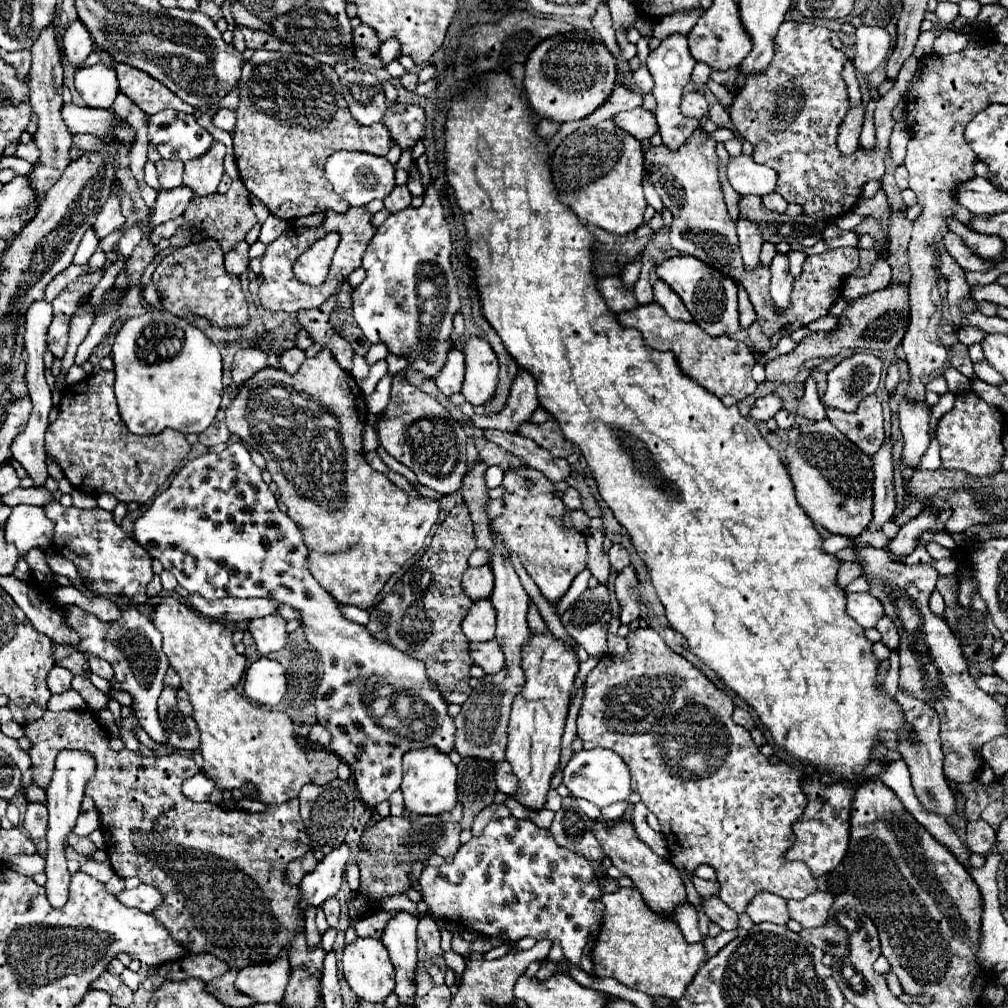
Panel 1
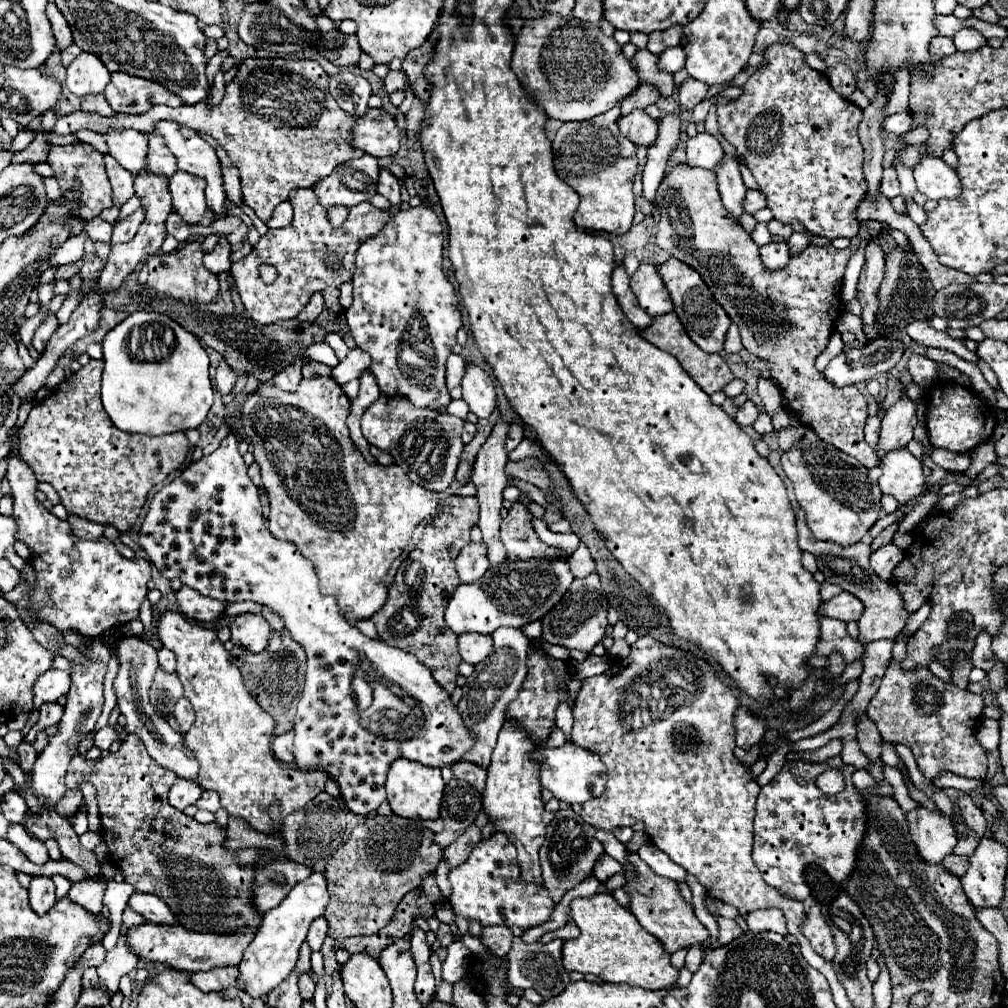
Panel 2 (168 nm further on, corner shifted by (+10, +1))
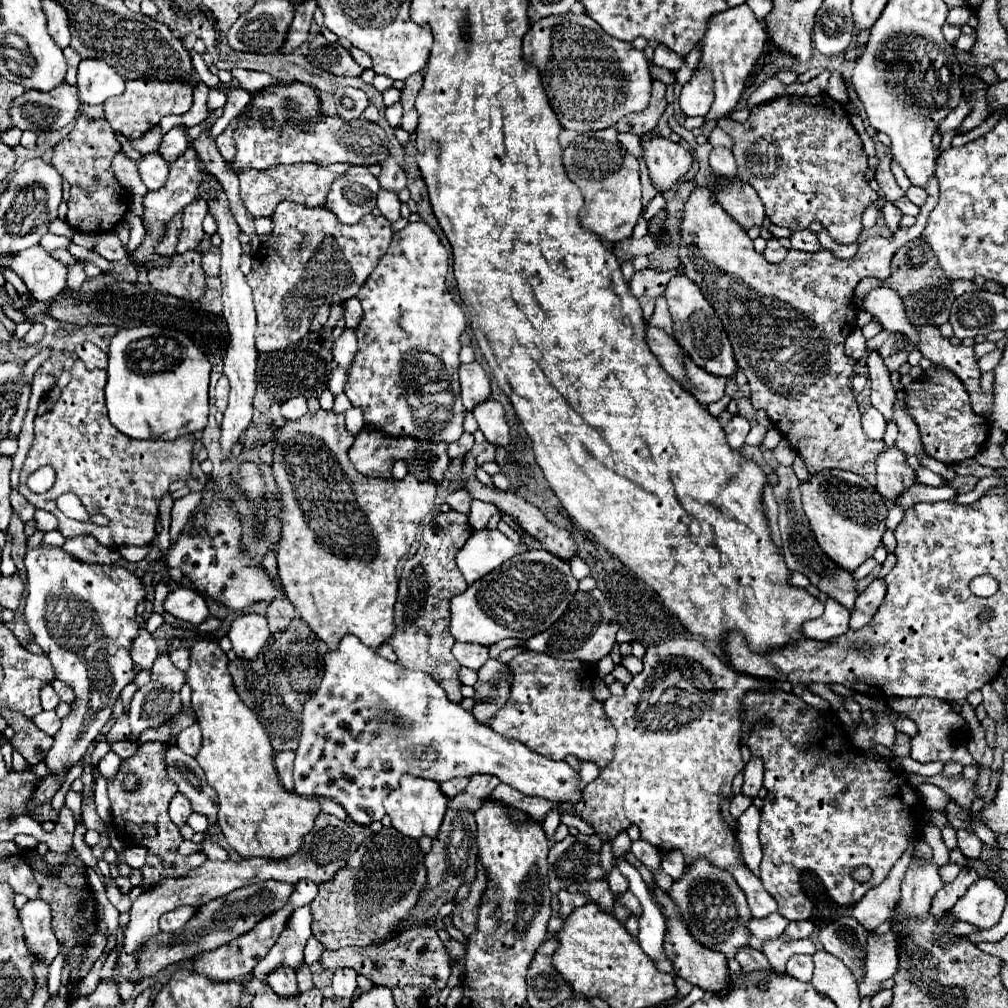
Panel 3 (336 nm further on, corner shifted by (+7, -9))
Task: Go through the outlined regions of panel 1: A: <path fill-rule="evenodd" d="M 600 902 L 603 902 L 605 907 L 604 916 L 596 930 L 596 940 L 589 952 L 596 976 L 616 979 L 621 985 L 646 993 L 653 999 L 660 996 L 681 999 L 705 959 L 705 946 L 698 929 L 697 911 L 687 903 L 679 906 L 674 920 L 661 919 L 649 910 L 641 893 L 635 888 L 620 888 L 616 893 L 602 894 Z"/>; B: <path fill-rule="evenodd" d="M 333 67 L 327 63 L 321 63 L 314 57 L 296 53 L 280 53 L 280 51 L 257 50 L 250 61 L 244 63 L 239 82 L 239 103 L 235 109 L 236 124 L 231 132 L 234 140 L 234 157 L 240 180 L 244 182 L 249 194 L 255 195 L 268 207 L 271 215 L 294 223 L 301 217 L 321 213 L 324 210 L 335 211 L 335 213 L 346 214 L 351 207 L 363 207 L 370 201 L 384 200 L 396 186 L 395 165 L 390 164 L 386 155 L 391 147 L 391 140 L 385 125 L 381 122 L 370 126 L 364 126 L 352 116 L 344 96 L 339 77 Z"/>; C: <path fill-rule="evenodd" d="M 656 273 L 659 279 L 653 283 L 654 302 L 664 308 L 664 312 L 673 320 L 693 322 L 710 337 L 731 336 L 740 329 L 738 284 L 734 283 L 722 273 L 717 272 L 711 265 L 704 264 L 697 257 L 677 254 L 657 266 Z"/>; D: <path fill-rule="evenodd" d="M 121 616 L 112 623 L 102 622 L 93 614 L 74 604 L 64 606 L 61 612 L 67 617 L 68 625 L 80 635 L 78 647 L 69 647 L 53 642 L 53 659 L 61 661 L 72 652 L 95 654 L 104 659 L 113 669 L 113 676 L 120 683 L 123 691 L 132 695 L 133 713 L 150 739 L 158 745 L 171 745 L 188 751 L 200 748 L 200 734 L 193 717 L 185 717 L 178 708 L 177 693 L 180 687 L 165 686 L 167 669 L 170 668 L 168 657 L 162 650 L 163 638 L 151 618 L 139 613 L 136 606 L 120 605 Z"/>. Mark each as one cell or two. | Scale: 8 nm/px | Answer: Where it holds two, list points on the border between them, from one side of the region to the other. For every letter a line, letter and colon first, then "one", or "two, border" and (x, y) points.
A: two, border (673, 922), (677, 924), (681, 934), (690, 943), (701, 942)
B: two, border (385, 156), (341, 149), (326, 160), (323, 166), (325, 178), (332, 189), (351, 206)
C: two, border (659, 279), (679, 297), (693, 321)
D: two, border (165, 686), (159, 694), (156, 707), (158, 718), (166, 732), (169, 743)

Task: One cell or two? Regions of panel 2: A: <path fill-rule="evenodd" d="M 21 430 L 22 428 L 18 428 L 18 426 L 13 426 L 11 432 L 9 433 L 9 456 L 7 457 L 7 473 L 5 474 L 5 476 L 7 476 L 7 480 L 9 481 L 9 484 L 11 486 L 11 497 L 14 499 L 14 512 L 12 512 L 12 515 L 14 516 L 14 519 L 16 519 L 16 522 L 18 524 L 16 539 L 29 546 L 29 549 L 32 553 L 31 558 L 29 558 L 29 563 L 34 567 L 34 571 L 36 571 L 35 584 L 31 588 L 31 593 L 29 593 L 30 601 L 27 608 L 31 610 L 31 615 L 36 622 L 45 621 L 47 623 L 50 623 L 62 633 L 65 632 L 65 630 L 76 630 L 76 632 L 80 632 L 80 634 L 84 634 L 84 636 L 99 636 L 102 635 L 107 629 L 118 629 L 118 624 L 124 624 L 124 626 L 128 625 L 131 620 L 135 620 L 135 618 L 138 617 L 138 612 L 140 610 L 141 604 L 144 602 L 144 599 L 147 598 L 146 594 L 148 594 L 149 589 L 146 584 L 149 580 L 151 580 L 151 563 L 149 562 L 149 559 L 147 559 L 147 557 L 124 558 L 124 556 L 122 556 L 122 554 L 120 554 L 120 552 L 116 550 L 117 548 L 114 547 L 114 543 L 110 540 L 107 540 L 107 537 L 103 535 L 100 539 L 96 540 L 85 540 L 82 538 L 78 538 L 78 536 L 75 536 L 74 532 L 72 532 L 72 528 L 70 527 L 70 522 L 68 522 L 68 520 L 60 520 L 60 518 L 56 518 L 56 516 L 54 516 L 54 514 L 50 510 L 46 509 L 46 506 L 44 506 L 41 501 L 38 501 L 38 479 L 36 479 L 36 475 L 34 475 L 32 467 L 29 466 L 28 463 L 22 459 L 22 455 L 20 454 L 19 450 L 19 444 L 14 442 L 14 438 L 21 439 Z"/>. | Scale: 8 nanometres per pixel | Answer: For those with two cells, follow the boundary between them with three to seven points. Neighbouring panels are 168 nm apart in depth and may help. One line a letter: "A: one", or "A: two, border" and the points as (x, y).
A: one

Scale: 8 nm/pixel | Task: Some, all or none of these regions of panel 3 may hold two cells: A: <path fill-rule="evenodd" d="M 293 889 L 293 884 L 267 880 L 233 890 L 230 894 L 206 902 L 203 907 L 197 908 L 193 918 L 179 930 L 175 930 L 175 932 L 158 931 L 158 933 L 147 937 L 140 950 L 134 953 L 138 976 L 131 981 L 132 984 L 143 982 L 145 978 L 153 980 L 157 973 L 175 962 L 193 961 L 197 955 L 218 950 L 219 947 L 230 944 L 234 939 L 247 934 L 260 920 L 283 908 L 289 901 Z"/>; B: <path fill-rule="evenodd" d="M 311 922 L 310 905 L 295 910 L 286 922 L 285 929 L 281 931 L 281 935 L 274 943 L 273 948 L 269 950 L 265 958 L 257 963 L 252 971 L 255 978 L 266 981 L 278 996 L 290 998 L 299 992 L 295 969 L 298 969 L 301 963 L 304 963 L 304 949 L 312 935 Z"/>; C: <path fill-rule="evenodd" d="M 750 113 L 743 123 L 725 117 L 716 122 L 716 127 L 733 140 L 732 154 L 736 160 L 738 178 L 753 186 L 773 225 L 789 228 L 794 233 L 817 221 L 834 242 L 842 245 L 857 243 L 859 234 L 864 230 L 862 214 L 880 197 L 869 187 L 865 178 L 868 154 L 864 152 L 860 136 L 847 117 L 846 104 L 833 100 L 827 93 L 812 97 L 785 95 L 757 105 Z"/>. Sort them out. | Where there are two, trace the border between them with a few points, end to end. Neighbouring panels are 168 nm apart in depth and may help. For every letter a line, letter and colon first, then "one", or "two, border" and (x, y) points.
A: one
B: two, border (294, 969), (286, 964), (282, 964), (275, 968), (265, 978), (266, 980)
C: one

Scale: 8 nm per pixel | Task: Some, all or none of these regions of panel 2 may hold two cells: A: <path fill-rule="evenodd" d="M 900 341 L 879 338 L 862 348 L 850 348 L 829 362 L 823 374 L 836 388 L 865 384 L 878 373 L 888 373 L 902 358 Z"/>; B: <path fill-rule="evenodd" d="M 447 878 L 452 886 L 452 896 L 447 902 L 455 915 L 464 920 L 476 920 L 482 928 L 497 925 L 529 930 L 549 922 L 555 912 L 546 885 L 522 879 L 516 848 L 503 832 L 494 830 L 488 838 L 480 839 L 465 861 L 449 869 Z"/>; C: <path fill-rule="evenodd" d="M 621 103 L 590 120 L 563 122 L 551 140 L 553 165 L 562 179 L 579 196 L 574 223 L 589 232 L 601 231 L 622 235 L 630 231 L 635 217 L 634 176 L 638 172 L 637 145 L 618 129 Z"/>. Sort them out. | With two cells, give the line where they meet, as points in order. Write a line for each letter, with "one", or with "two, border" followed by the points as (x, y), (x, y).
A: one
B: one
C: one

